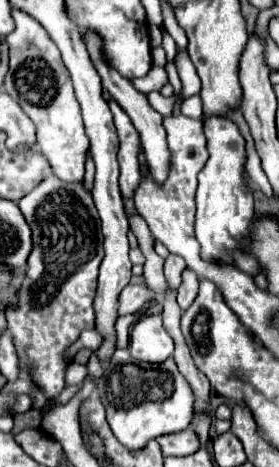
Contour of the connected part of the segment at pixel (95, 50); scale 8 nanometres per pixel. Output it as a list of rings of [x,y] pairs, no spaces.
[[[87,32],[85,34],[85,44],[87,44],[87,50],[91,54],[91,60],[93,60],[93,66],[95,70],[99,72],[101,76],[101,82],[103,82],[103,88],[109,90],[109,94],[119,102],[119,106],[129,114],[133,126],[137,128],[139,136],[141,136],[141,146],[143,146],[143,152],[145,152],[145,158],[147,158],[147,164],[151,168],[151,174],[157,182],[163,182],[167,178],[167,168],[169,168],[169,148],[167,148],[167,140],[165,140],[165,128],[163,128],[163,116],[159,112],[155,112],[151,108],[151,104],[147,102],[147,96],[143,92],[139,92],[131,80],[127,80],[125,76],[121,76],[103,56],[103,42],[101,42],[101,36],[95,34],[95,32]]]

